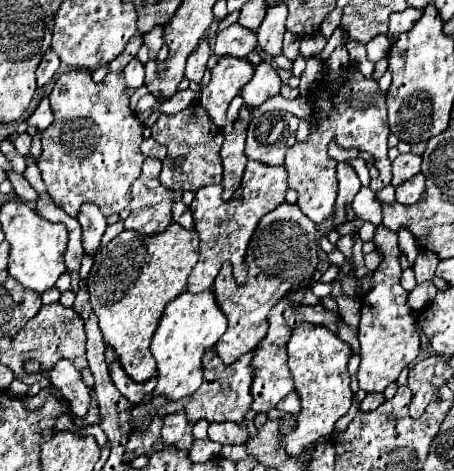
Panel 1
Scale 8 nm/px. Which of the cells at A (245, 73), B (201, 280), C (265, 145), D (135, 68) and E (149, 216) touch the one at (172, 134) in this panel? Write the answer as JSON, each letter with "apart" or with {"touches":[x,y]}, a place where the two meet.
{"A":{"touches":[208,115]},"B":{"touches":[207,185]},"C":"apart","D":"apart","E":{"touches":[169,188]}}

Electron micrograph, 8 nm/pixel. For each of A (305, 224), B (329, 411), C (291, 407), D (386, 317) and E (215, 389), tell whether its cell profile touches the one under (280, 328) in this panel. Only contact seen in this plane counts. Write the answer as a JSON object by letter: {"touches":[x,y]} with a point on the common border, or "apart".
{"A":{"touches":[267,321]},"B":{"touches":[287,360]},"C":{"touches":[282,398]},"D":"apart","E":{"touches":[252,379]}}

